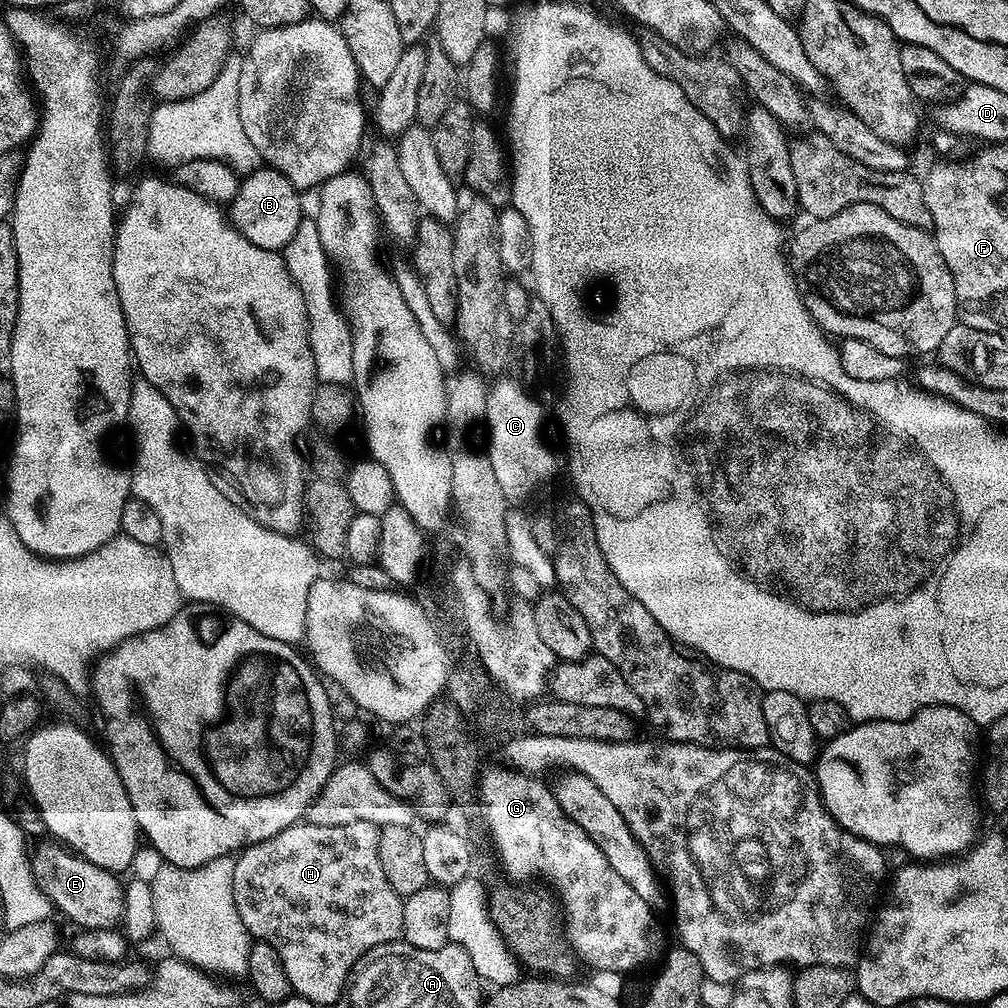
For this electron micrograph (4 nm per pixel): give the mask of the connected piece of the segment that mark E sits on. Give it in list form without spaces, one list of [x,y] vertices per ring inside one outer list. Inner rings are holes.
[[[59,843],[40,844],[35,846],[31,855],[35,878],[40,887],[52,902],[53,909],[61,912],[68,920],[73,920],[77,929],[110,928],[115,929],[124,918],[124,892],[125,885],[120,882],[121,877],[115,872],[107,872],[102,866],[94,866],[94,862],[84,859],[83,856],[61,846]]]

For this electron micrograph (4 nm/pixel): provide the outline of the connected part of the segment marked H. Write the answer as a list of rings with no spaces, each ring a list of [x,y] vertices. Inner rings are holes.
[[[297,822],[262,842],[247,845],[235,857],[232,876],[233,898],[234,906],[241,916],[241,922],[244,923],[253,941],[269,944],[278,952],[278,958],[282,962],[282,970],[286,970],[286,978],[290,978],[293,993],[310,1002],[318,1002],[321,1006],[335,1005],[336,1001],[340,999],[341,991],[345,987],[350,973],[369,955],[367,952],[371,948],[378,947],[379,944],[388,944],[391,940],[399,941],[401,939],[402,898],[396,893],[394,886],[390,886],[390,882],[386,882],[386,874],[382,874],[382,864],[378,862],[378,836],[377,825],[370,822],[350,822],[342,826],[318,826],[307,822]]]

